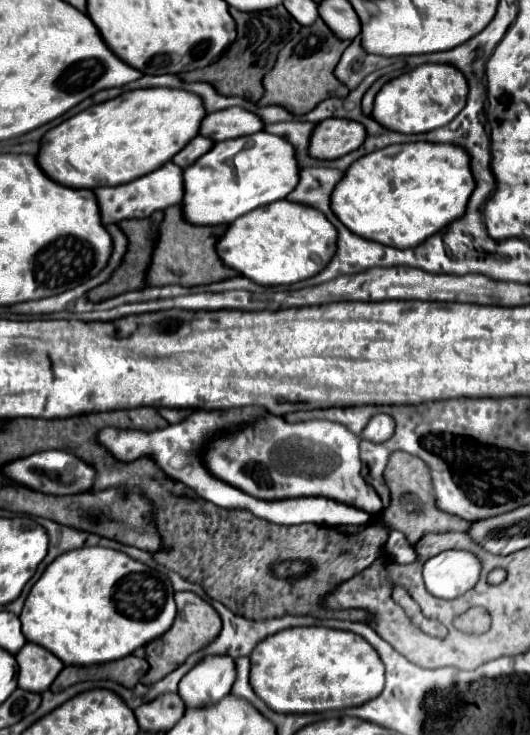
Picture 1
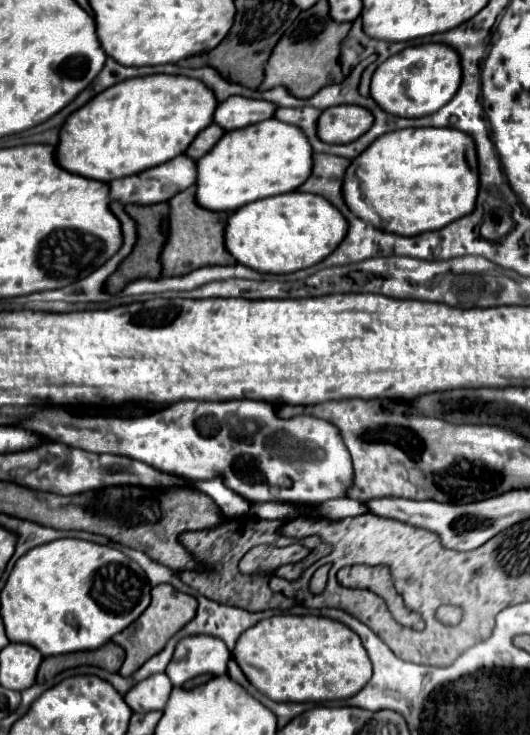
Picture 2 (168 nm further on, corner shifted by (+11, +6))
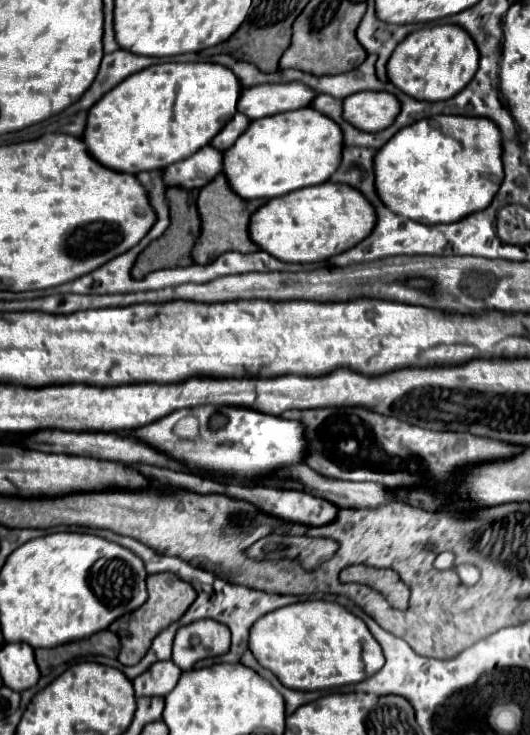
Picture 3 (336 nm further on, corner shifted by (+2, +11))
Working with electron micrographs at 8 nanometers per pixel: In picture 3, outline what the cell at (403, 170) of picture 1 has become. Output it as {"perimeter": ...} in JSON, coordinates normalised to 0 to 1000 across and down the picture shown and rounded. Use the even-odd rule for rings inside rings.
{"perimeter":[[[813,158],[775,171],[757,174],[704,215],[708,259],[719,275],[764,299],[794,305],[836,305],[862,302],[900,286],[915,286],[938,264],[949,245],[945,220],[945,180],[919,161],[877,161],[877,158]]]}

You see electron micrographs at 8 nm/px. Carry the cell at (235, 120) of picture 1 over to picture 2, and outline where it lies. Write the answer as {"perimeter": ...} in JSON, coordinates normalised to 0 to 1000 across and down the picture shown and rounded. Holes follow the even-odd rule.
{"perimeter":[[[430,132],[423,140],[411,143],[404,154],[404,167],[419,176],[453,176],[475,167],[491,167],[509,162],[525,143],[494,135],[460,135],[460,132]]]}

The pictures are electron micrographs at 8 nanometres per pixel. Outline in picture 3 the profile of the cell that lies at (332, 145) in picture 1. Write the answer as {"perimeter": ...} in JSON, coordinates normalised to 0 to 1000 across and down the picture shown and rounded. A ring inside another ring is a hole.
{"perimeter":[[[674,125],[647,136],[647,163],[689,180],[726,177],[749,152],[753,139],[734,125]]]}

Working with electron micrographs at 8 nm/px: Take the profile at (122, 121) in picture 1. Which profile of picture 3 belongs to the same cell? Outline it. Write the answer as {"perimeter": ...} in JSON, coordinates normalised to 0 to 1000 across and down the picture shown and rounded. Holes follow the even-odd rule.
{"perimeter":[[[292,87],[236,106],[168,150],[157,193],[187,223],[217,234],[308,231],[391,199],[447,155],[451,128],[451,109],[417,87]]]}

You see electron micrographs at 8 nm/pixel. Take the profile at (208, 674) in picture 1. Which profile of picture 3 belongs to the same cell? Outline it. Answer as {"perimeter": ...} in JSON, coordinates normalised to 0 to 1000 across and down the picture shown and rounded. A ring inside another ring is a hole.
{"perimeter":[[[372,844],[334,857],[326,873],[326,901],[345,912],[360,912],[383,895],[406,895],[432,887],[436,865],[425,849],[406,844]]]}

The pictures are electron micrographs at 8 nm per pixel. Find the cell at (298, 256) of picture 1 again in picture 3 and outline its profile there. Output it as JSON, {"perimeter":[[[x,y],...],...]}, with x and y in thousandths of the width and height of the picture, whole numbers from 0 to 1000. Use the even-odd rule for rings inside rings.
{"perimeter":[[[598,250],[515,269],[477,288],[470,321],[504,346],[530,356],[572,359],[617,354],[666,337],[708,307],[708,286],[677,259],[647,250]]]}

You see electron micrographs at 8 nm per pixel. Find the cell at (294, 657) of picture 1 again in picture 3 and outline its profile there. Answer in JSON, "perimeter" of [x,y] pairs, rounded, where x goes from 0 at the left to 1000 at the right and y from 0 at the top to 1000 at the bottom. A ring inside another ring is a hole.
{"perimeter":[[[579,816],[545,822],[538,827],[523,827],[523,833],[508,833],[508,838],[492,838],[492,844],[485,844],[485,849],[474,854],[470,884],[477,887],[477,893],[485,893],[485,901],[496,909],[508,909],[530,925],[530,931],[538,931],[542,936],[583,941],[674,931],[723,909],[719,879],[700,865],[689,846],[655,833],[647,824],[613,816]]]}

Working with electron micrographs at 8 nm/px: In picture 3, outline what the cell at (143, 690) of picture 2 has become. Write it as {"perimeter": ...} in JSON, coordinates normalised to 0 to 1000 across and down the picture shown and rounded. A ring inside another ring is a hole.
{"perimeter":[[[292,901],[277,914],[270,914],[266,920],[258,920],[251,925],[251,936],[255,936],[255,947],[300,947],[311,950],[334,931],[342,920],[342,912],[323,901]]]}

